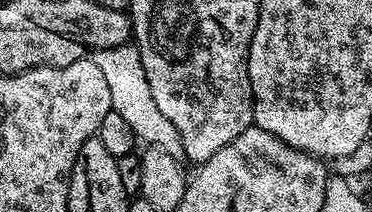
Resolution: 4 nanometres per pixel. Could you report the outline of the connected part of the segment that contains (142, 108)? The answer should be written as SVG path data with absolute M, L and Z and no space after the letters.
M113 47L94 51L92 58L96 65L100 65L100 73L108 80L108 89L112 89L112 110L120 113L128 125L132 125L135 140L152 147L163 147L168 153L182 155L182 142L176 131L176 125L164 113L160 113L159 106L152 99L152 89L148 87L148 77L144 73L144 65L140 61L137 47Z

